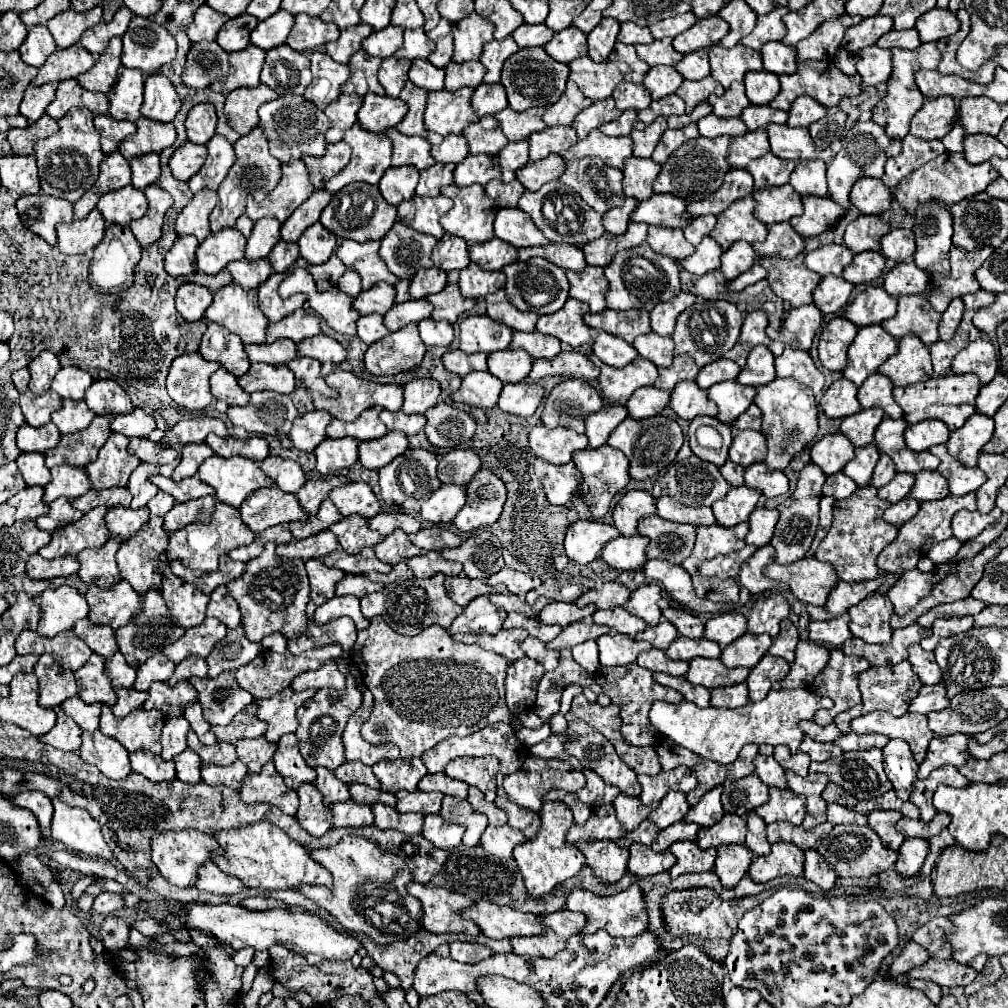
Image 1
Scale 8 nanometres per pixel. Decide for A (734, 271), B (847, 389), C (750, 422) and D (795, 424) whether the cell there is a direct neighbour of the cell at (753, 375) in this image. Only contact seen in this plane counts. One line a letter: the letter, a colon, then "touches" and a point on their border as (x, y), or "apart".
A: apart
B: apart
C: apart
D: touches (767, 383)

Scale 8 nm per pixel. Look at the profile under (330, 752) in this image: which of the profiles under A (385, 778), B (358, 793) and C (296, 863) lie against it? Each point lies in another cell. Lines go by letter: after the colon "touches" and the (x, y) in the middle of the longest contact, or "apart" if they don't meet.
A: apart
B: apart
C: apart

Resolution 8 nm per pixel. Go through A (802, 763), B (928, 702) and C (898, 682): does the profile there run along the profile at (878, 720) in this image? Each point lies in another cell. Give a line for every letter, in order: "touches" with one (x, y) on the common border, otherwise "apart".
A: apart
B: touches (917, 712)
C: touches (876, 710)

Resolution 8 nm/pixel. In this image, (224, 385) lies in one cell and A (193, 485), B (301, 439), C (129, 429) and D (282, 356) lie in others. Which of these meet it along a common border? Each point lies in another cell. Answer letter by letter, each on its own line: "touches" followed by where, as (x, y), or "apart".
A: apart
B: apart
C: apart
D: apart

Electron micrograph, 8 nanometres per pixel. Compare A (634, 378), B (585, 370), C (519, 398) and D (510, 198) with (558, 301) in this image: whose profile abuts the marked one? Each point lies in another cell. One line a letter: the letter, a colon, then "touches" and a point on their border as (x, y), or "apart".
A: apart
B: apart
C: apart
D: apart

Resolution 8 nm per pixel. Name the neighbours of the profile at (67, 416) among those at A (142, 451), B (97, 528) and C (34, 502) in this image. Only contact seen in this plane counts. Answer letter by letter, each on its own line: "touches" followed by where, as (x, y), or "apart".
A: apart
B: apart
C: apart

